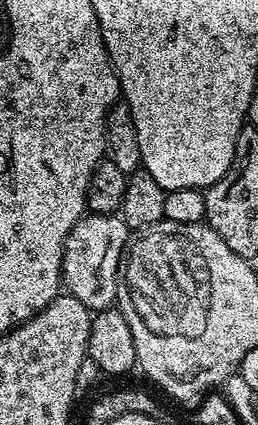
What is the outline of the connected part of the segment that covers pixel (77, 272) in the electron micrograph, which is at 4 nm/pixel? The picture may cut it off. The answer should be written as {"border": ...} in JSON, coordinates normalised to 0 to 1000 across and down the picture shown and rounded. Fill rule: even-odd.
{"border":[[[341,501],[310,513],[260,558],[244,586],[244,661],[256,689],[279,692],[357,734],[426,729],[450,718],[461,619],[500,567],[500,544],[473,511],[442,504]]]}

